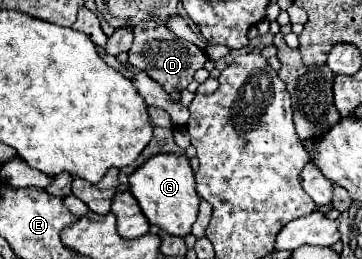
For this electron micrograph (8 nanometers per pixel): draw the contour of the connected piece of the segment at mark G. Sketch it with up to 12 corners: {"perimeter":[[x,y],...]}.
{"perimeter":[[154,155],[130,175],[150,225],[186,237],[200,195],[186,155]]}

